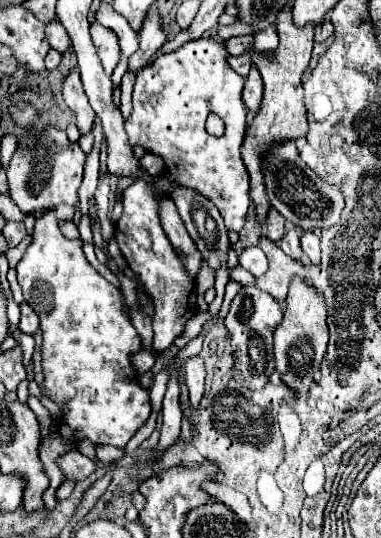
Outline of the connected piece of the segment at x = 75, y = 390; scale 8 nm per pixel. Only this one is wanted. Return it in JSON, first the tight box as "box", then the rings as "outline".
{"box":[16,205,150,447],"outline":[[[70,205],[52,207],[36,219],[34,231],[30,233],[32,243],[24,251],[16,273],[26,303],[40,317],[40,329],[44,335],[42,343],[42,367],[44,387],[50,391],[52,401],[64,411],[60,421],[60,433],[70,439],[88,437],[94,445],[124,447],[132,435],[150,417],[148,391],[140,387],[138,375],[130,365],[130,355],[140,351],[140,337],[132,327],[128,315],[122,313],[122,295],[108,283],[86,259],[80,239],[66,239],[60,231],[62,221],[72,221],[76,209]]]}

